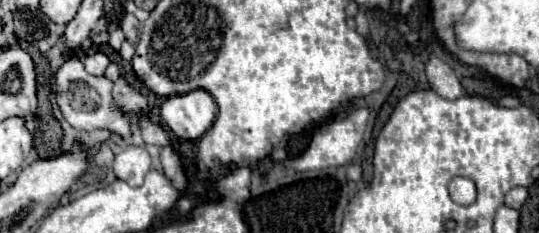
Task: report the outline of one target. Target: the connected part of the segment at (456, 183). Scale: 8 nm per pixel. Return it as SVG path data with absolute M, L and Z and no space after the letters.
M454 177L450 181L450 197L452 201L462 206L467 206L475 202L477 189L473 181L466 177Z

